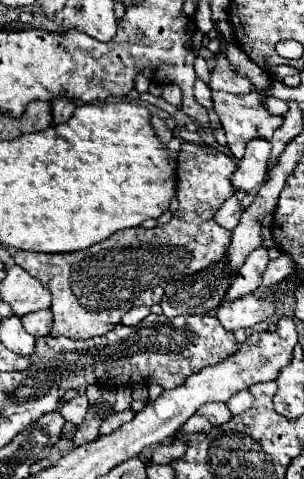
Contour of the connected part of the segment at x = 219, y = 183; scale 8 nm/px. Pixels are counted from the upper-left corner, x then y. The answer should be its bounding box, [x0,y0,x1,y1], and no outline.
[16,143,236,339]

